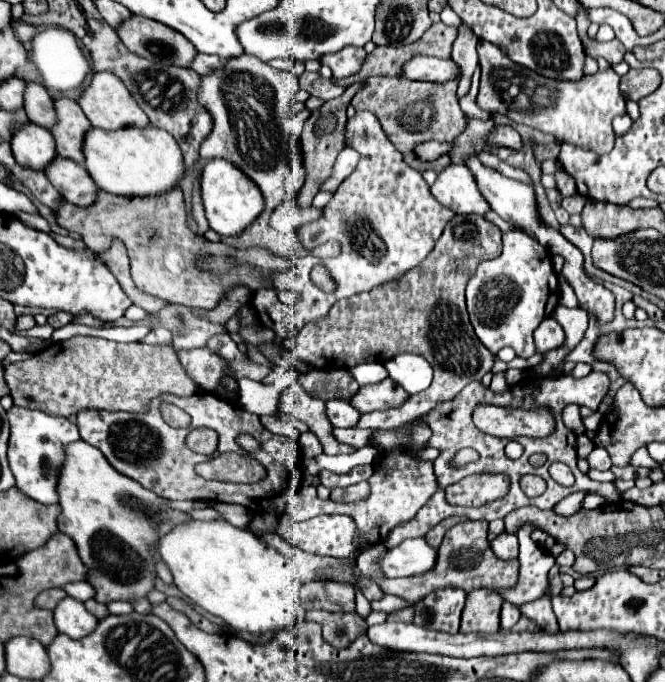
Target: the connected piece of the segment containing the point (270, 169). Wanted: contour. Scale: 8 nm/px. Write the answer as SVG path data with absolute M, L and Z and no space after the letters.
M249 54L231 58L225 62L223 70L215 70L211 76L201 78L199 102L213 116L213 132L201 144L201 158L203 160L225 158L231 164L235 164L241 172L245 172L247 178L251 178L259 186L259 190L265 196L267 210L275 210L279 204L293 200L301 190L301 186L305 184L305 164L303 164L301 138L299 138L303 130L303 120L297 118L297 108L295 108L297 90L299 90L297 78L291 72L275 70Z

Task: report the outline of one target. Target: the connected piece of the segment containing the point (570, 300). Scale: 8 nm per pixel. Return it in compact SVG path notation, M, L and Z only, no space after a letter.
M559 276L559 292L561 292L561 304L567 306L567 308L577 308L577 296L573 292L573 288L569 286L569 282L565 282L561 276Z

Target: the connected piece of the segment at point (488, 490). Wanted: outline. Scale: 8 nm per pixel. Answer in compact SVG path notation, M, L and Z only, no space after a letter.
M501 474L472 475L447 486L447 502L461 506L481 506L483 502L503 498L507 488L509 480Z

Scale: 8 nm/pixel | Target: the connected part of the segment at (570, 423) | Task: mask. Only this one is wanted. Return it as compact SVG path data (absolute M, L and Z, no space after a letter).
M577 404L565 406L565 410L561 412L561 418L563 418L563 424L565 424L569 430L573 430L575 434L585 432L585 428L583 428L583 424L581 424L581 414L579 414L579 406L577 406Z

